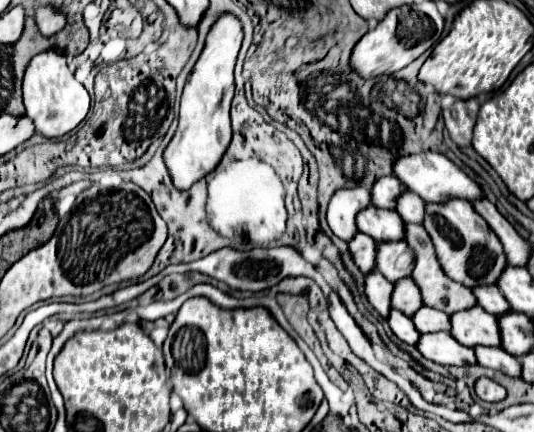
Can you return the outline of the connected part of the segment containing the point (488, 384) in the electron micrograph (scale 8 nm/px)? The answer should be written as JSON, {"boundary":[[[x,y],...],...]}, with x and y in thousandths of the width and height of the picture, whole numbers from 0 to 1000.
{"boundary":[[[899,873],[891,877],[888,887],[888,900],[891,900],[891,914],[903,924],[903,928],[940,928],[948,919],[948,900],[940,891],[933,891],[929,882],[914,877],[914,873]]]}

